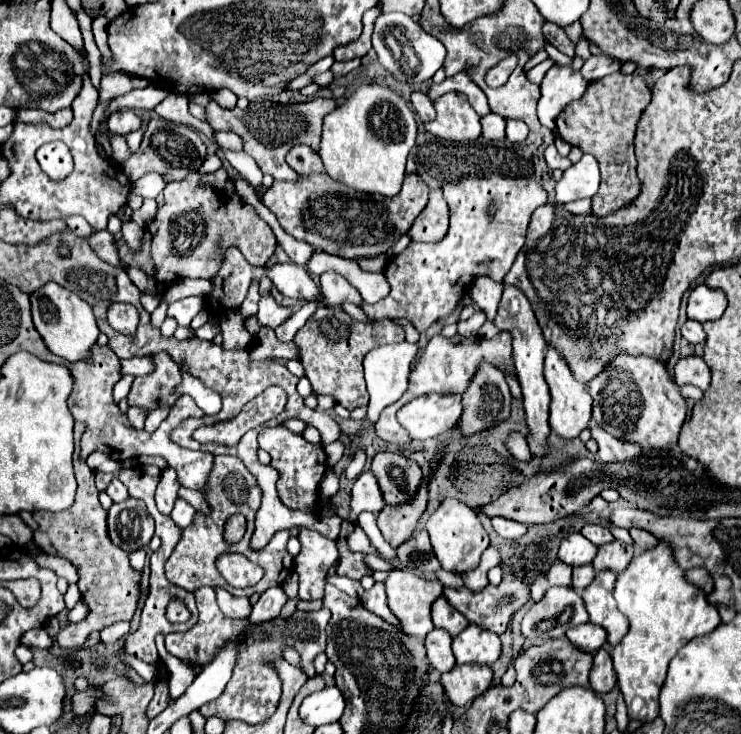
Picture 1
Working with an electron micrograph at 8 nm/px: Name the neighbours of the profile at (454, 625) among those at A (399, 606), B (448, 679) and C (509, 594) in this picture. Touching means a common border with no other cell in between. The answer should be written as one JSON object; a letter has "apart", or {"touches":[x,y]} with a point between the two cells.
{"A":{"touches":[429,611]},"B":"apart","C":{"touches":[454,608]}}

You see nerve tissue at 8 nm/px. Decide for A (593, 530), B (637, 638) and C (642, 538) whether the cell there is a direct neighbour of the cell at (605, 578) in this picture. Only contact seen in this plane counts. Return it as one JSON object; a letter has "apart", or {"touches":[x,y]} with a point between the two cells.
{"A":"apart","B":{"touches":[620,613]},"C":"apart"}

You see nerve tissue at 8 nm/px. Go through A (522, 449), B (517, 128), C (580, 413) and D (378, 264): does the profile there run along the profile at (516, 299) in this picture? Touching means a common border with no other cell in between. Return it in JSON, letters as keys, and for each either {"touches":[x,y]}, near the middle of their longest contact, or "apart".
{"A":{"touches":[528,446]},"B":"apart","C":{"touches":[548,388]},"D":"apart"}

